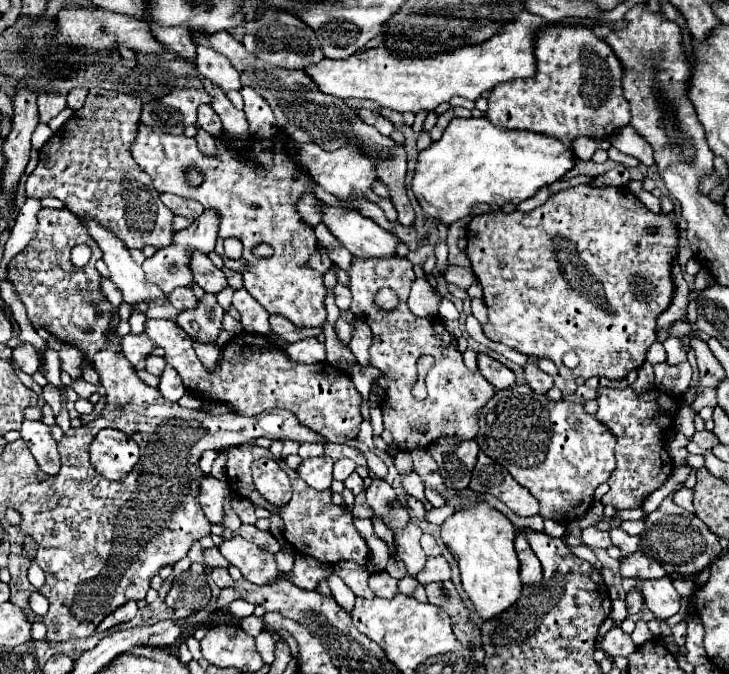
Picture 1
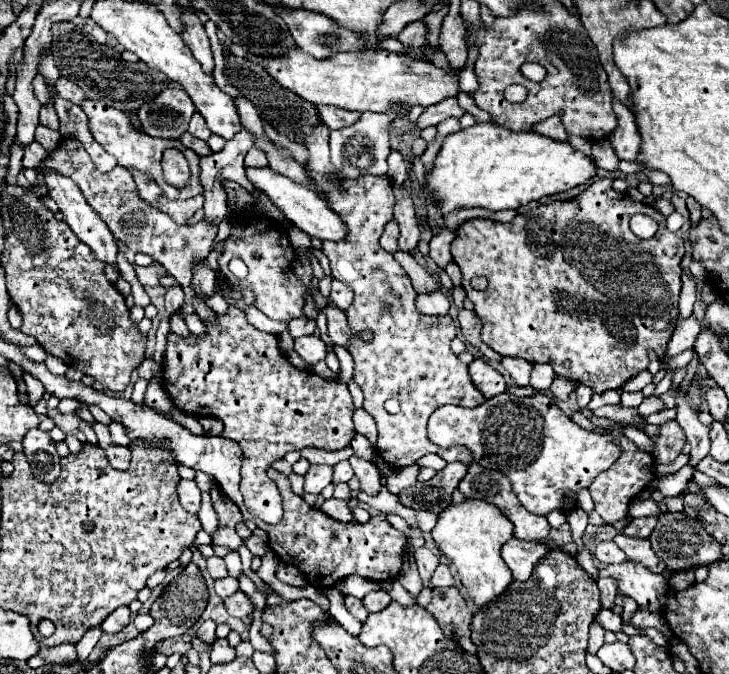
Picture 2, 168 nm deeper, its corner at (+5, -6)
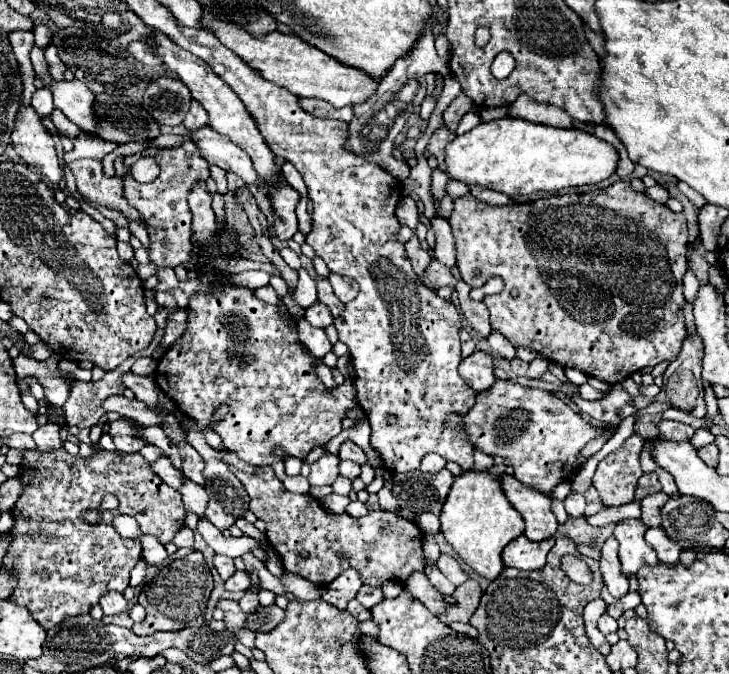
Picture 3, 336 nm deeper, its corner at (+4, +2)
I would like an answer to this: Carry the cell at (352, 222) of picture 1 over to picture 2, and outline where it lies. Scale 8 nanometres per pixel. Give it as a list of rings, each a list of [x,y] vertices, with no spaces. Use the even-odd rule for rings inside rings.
[[[246,168],[246,176],[256,188],[260,188],[264,194],[270,196],[270,200],[286,214],[286,218],[292,224],[296,224],[300,230],[308,232],[312,238],[318,238],[322,242],[334,242],[334,240],[346,240],[348,238],[348,228],[344,228],[342,218],[326,204],[326,200],[322,200],[312,190],[292,182],[290,178],[278,174],[270,168]]]

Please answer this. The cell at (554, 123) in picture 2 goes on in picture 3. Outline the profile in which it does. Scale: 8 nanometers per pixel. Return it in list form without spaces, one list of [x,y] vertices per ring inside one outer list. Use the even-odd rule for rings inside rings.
[[[481,108],[481,120],[483,122],[491,122],[491,120],[499,120],[507,116],[507,108]]]

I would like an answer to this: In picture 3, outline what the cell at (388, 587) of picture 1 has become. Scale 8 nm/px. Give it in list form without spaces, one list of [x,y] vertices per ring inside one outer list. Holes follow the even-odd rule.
[[[363,586],[357,592],[357,600],[363,604],[363,608],[373,608],[375,604],[379,604],[383,600],[383,592],[381,588],[373,588],[373,586]]]

